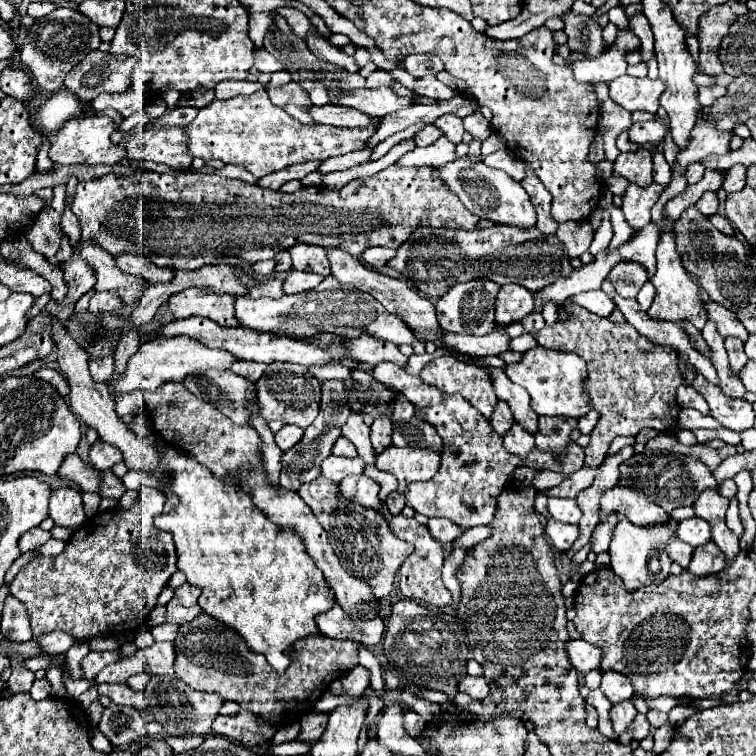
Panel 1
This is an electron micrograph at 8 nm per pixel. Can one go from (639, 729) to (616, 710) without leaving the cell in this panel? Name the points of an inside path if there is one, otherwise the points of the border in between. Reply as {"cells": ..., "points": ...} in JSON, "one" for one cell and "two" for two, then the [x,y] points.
{"cells":"two","points":[[626,731],[627,727],[629,727],[629,725],[633,722],[633,719],[635,719],[638,712]]}

